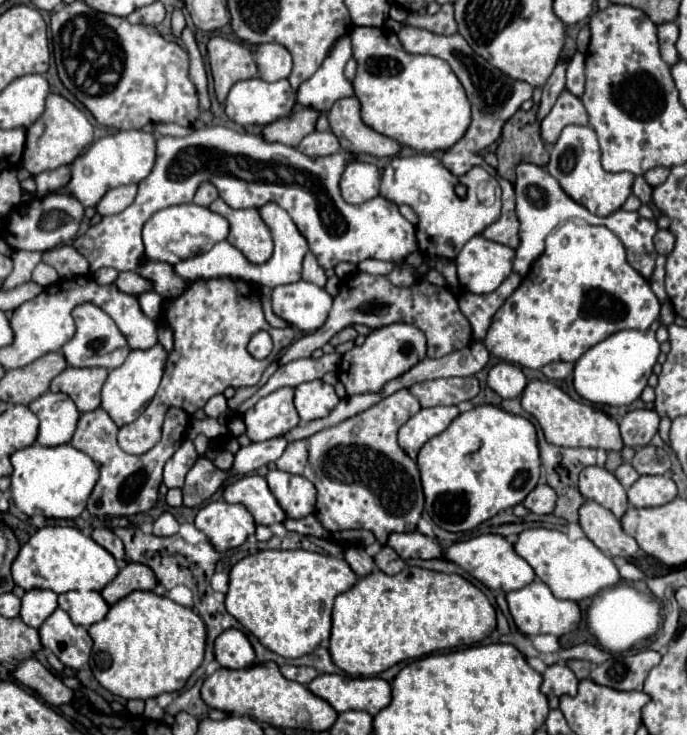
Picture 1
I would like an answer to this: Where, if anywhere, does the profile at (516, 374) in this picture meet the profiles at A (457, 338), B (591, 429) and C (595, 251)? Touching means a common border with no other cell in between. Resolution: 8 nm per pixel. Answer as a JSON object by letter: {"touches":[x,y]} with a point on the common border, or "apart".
{"A":"apart","B":{"touches":[524,389]},"C":{"touches":[512,363]}}

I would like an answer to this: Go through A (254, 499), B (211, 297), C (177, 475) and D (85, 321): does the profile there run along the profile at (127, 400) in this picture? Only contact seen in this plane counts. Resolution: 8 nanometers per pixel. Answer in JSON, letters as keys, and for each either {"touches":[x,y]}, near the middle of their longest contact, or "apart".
{"A":"apart","B":{"touches":[152,397]},"C":"apart","D":{"touches":[122,363]}}

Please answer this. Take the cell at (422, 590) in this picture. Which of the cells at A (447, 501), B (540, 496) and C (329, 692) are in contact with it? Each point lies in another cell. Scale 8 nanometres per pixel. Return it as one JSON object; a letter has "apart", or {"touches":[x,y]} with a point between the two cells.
{"A":"apart","B":"apart","C":{"touches":[361,676]}}

